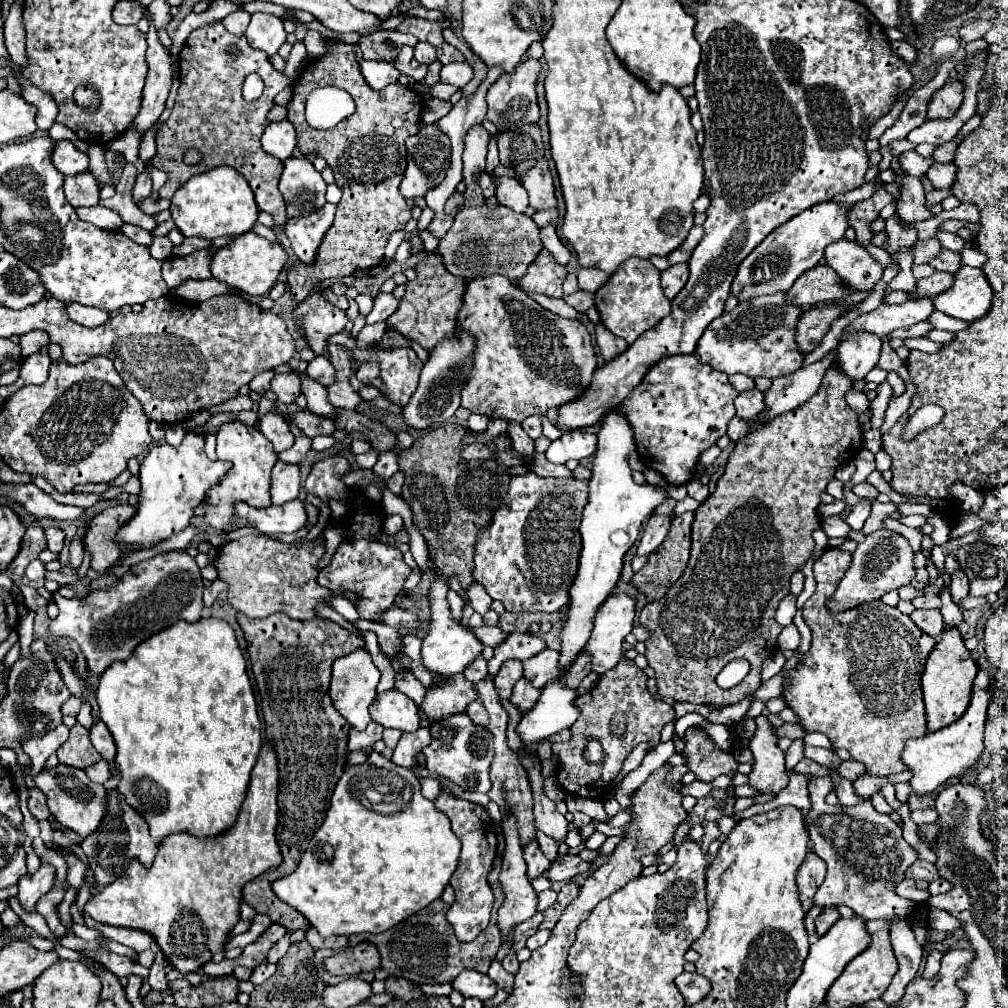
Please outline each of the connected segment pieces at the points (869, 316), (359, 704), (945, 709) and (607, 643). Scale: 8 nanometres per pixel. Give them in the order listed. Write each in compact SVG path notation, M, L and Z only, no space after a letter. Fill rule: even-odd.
M917 297L917 299L907 299L901 305L879 305L875 311L859 315L841 335L841 339L851 333L851 331L869 331L879 337L885 337L889 331L897 327L909 327L919 321L925 321L933 313L933 303L929 297Z
M365 647L355 649L353 653L343 655L333 663L333 677L331 677L331 687L329 687L331 701L337 707L337 711L347 719L347 723L351 727L359 729L359 731L363 731L371 721L369 705L375 699L375 693L377 693L375 689L377 689L377 683L379 683L379 675L381 673L373 665L373 657Z
M957 629L945 631L927 659L923 681L921 681L923 701L927 707L927 729L929 731L939 731L941 727L951 725L967 711L969 701L971 701L971 685L973 685L977 671L979 671L977 663L971 657L971 653L965 649L959 631Z
M629 595L609 597L597 609L593 631L585 643L585 653L591 655L591 671L603 675L621 659L621 643L633 629L635 599Z

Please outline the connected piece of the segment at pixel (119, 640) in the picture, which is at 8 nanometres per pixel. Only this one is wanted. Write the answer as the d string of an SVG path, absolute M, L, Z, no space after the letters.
M169 551L169 553L159 553L155 557L151 557L149 561L141 561L137 565L133 565L113 589L101 589L95 593L85 595L83 599L65 599L61 595L55 595L55 603L59 607L59 615L49 623L49 635L51 639L59 641L59 639L73 639L85 659L87 659L87 667L91 673L101 675L113 661L123 661L131 655L131 651L145 641L147 637L151 637L153 633L177 623L177 621L197 621L201 617L201 609L203 609L203 583L201 583L201 571L195 563L195 559L187 553L187 551Z

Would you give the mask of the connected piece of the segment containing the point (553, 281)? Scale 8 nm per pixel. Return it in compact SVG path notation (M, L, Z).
M541 249L537 259L529 265L527 273L517 279L517 287L525 293L541 293L549 297L563 297L561 283L567 277L567 269L559 265L547 249Z

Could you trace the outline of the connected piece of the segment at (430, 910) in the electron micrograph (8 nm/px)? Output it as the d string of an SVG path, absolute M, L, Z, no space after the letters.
M495 857L493 869L487 875L487 881L489 881L493 895L495 895L493 921L489 923L489 929L485 929L485 933L481 933L475 941L471 941L471 943L457 941L457 937L455 937L453 929L449 929L449 921L445 917L447 911L449 911L449 905L443 899L437 899L431 905L427 905L423 911L415 913L413 917L403 921L401 925L387 929L385 933L351 935L351 941L349 941L351 945L355 945L359 941L371 941L371 943L377 945L377 949L381 953L381 971L367 973L367 975L361 975L361 977L369 983L371 983L371 979L377 979L377 977L385 979L389 975L405 977L413 983L445 983L445 981L453 981L463 969L477 969L481 973L487 973L489 963L491 963L491 959L495 957L495 953L501 945L501 933L497 929L497 909L503 903L503 891L501 891L499 879L497 879L499 871L501 871L501 857Z

